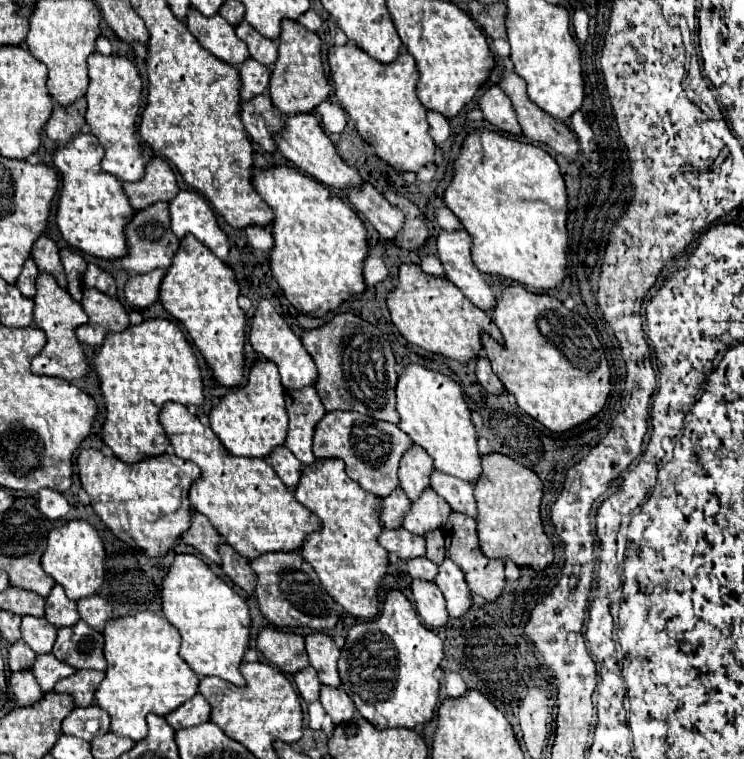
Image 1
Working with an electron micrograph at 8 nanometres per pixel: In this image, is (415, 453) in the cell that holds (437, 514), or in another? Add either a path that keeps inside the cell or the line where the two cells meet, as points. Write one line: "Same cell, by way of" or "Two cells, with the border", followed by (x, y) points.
Two cells, with the border (412, 501), (416, 501), (417, 499), (419, 499), (428, 488), (431, 488)

